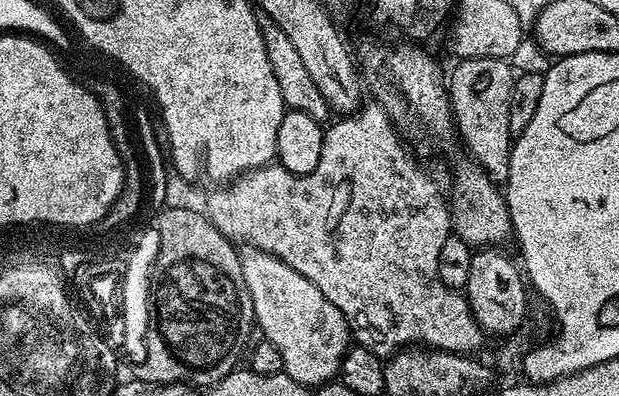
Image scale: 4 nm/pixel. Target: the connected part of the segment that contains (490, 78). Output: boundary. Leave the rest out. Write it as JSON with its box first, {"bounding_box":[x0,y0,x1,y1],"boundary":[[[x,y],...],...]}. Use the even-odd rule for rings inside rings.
{"bounding_box":[447,59,514,181],"boundary":[[[461,59],[457,67],[450,71],[450,82],[447,84],[448,94],[452,100],[452,117],[458,132],[459,142],[468,146],[473,160],[490,176],[497,181],[507,180],[512,156],[514,136],[510,133],[510,97],[512,96],[512,80],[514,71],[507,67],[503,59]]]}

